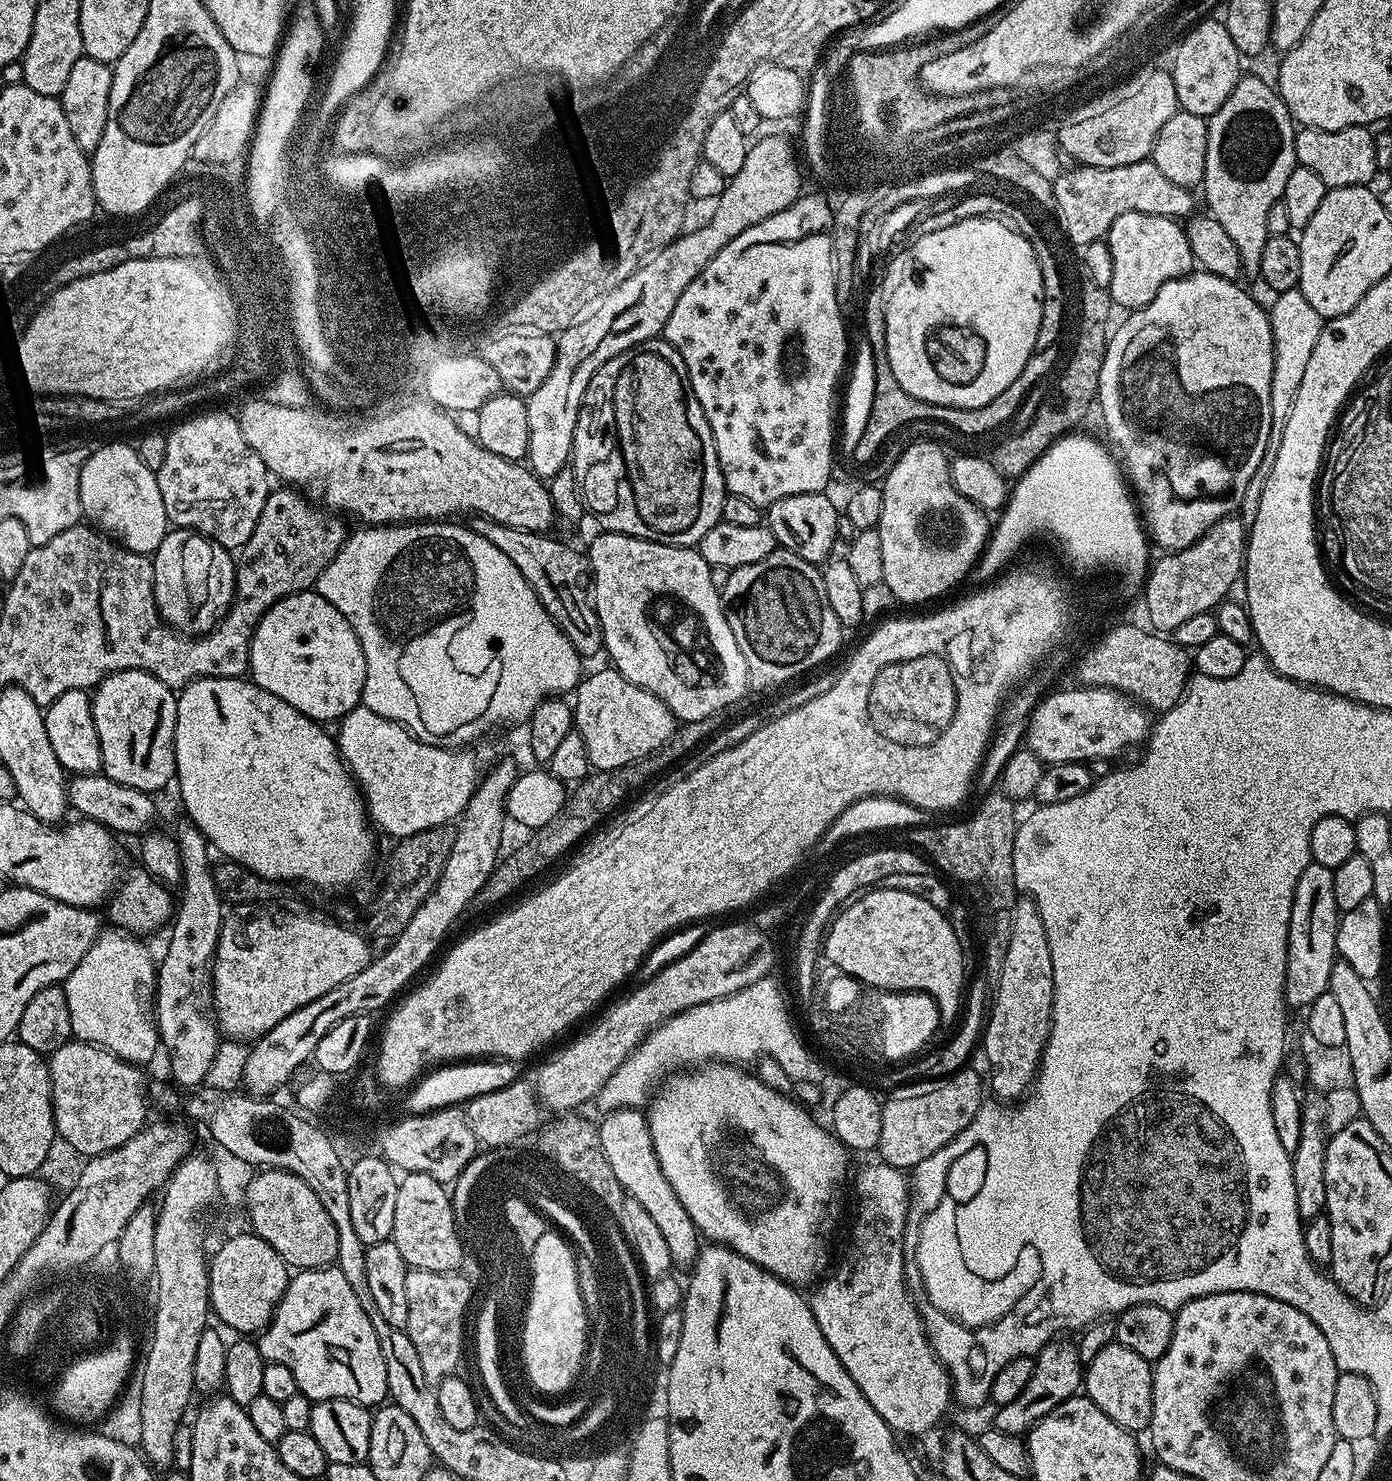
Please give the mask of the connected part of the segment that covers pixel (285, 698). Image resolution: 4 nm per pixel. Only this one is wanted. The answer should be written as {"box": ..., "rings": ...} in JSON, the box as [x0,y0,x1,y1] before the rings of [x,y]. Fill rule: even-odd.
{"box":[248,590,366,722],"rings":[[[315,590],[296,592],[292,596],[287,596],[285,600],[279,600],[279,602],[258,621],[256,631],[252,634],[252,645],[248,651],[248,666],[250,669],[250,679],[253,684],[256,684],[262,690],[270,690],[270,694],[282,698],[282,702],[290,702],[290,706],[294,706],[294,710],[306,714],[311,720],[317,722],[329,722],[328,720],[333,720],[333,722],[339,721],[350,710],[354,710],[358,707],[364,694],[366,658],[360,645],[360,639],[356,636],[356,632],[350,626],[348,619],[345,618],[326,597]]]}

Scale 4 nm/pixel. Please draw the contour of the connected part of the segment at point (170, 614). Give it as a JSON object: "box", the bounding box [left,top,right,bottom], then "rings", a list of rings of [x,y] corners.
{"box":[152,530,236,636],"rings":[[[169,530],[152,556],[152,589],[160,619],[181,634],[203,636],[219,624],[236,599],[236,560],[229,549],[199,534]]]}

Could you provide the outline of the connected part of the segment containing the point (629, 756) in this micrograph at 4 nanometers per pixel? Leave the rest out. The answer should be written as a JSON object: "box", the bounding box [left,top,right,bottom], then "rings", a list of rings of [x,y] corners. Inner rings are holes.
{"box":[572,667,678,772],"rings":[[[605,667],[605,672],[596,672],[593,676],[585,675],[574,689],[574,707],[572,718],[574,730],[579,734],[588,755],[589,765],[593,769],[608,772],[616,769],[627,769],[632,763],[643,761],[652,753],[661,751],[673,739],[678,728],[678,721],[672,711],[663,704],[650,690],[639,688],[625,680],[615,668]]]}

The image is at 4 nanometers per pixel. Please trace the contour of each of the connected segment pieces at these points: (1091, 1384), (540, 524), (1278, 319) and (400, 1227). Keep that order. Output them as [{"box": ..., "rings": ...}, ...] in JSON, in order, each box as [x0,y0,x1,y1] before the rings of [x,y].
[{"box":[1082,1342,1153,1434],"rings":[[[1113,1342],[1098,1350],[1098,1354],[1094,1354],[1094,1358],[1087,1361],[1082,1372],[1082,1388],[1088,1399],[1098,1406],[1098,1410],[1106,1414],[1106,1418],[1130,1433],[1140,1434],[1147,1429],[1152,1413],[1152,1370],[1153,1365],[1149,1360],[1134,1354],[1134,1350],[1126,1350],[1126,1346]]]},{"box":[238,398,554,532],"rings":[[[260,398],[248,400],[241,406],[238,411],[238,419],[240,429],[242,430],[242,438],[246,438],[246,442],[250,445],[250,450],[254,450],[254,454],[258,454],[258,458],[262,458],[262,462],[266,465],[269,473],[273,477],[276,476],[288,486],[295,486],[297,489],[303,490],[313,501],[325,500],[327,507],[332,510],[340,510],[336,508],[345,508],[352,516],[364,520],[368,526],[399,526],[405,522],[436,522],[441,518],[452,518],[455,512],[477,512],[478,515],[484,516],[485,521],[494,524],[505,524],[511,528],[521,528],[527,532],[539,532],[547,529],[547,524],[554,520],[554,511],[552,499],[549,496],[549,489],[542,483],[540,477],[532,474],[531,468],[523,463],[515,460],[507,460],[498,454],[490,454],[490,450],[483,448],[479,440],[468,436],[455,424],[453,417],[449,415],[443,408],[437,408],[435,404],[427,399],[412,400],[409,404],[400,404],[397,408],[392,408],[389,412],[384,412],[381,416],[372,416],[369,420],[364,420],[361,424],[356,424],[353,428],[340,429],[335,424],[333,417],[327,411],[317,410],[315,407],[309,406],[304,409],[292,410],[285,406],[274,405],[266,406]]]},{"box":[1267,287,1325,410],"rings":[[[1299,287],[1288,292],[1279,293],[1275,297],[1272,308],[1267,309],[1270,330],[1272,331],[1272,353],[1274,354],[1274,370],[1270,378],[1270,406],[1274,410],[1286,410],[1294,402],[1294,394],[1302,382],[1302,373],[1310,362],[1310,353],[1318,343],[1318,334],[1322,334],[1325,317],[1318,314],[1306,302]]]},{"box":[394,1172,464,1270],"rings":[[[409,1172],[399,1181],[398,1206],[396,1207],[396,1231],[394,1239],[398,1247],[410,1250],[417,1256],[417,1261],[423,1262],[427,1267],[437,1270],[456,1270],[464,1260],[464,1244],[461,1229],[458,1227],[456,1213],[453,1211],[453,1197],[449,1189],[430,1174]]]}]

